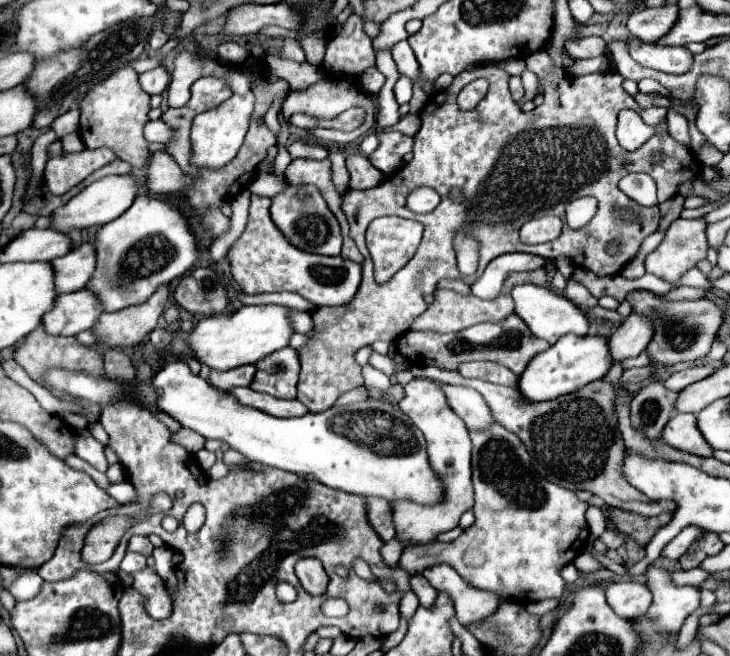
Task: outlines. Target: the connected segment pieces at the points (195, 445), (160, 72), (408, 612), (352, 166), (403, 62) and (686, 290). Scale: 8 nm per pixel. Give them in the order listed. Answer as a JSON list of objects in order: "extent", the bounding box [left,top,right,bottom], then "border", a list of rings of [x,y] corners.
[{"extent":[172,429,206,453],"border":[[[180,429],[178,433],[172,435],[172,443],[182,445],[188,453],[196,453],[196,451],[200,451],[200,449],[204,447],[204,441],[206,441],[206,439],[204,439],[202,435],[198,435],[198,433],[190,431],[190,429]]]},{"extent":[138,65,170,95],"border":[[[162,65],[156,67],[156,69],[152,69],[152,71],[146,71],[146,73],[140,73],[140,75],[138,75],[138,83],[140,83],[140,87],[142,87],[148,95],[162,93],[162,91],[166,89],[168,81],[170,81],[170,75],[168,75],[168,71],[166,71]]]},{"extent":[400,591,418,619],"border":[[[406,591],[406,593],[402,595],[402,599],[400,599],[400,613],[402,613],[406,619],[410,619],[416,609],[418,609],[418,597],[416,597],[412,591]]]},{"extent":[346,155,384,189],"border":[[[366,155],[346,157],[346,169],[350,173],[350,189],[372,189],[384,181],[384,175],[370,163]]]},{"extent":[392,41,418,79],"border":[[[400,41],[392,47],[392,57],[398,65],[398,71],[402,75],[408,75],[410,79],[416,79],[416,71],[418,71],[418,63],[416,63],[416,57],[412,55],[412,49],[406,41]]]},{"extent":[666,287,708,299],"border":[[[678,287],[666,293],[666,297],[668,299],[700,299],[706,295],[706,291],[708,289],[702,289],[702,287]]]}]

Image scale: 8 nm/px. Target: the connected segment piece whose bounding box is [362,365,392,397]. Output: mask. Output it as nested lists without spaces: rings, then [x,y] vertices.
[[[364,365],[362,367],[362,375],[364,375],[364,385],[366,387],[374,387],[380,393],[384,393],[386,397],[390,395],[390,387],[392,387],[392,379],[388,375],[384,375],[382,371],[374,369],[372,365]]]

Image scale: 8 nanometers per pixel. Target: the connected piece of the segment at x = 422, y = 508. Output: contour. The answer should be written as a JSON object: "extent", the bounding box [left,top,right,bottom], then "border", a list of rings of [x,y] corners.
{"extent":[390,379,474,547],"border":[[[412,379],[404,387],[404,391],[406,395],[398,405],[412,419],[412,423],[424,433],[430,467],[436,471],[436,475],[444,485],[444,497],[440,503],[434,503],[434,505],[420,505],[408,499],[390,501],[396,539],[404,547],[410,547],[410,545],[428,545],[436,541],[440,533],[454,529],[460,521],[460,515],[474,505],[474,499],[472,499],[474,491],[470,481],[470,473],[472,473],[470,471],[470,451],[472,451],[470,435],[468,435],[468,429],[464,427],[464,421],[448,405],[442,387],[428,379]]]}

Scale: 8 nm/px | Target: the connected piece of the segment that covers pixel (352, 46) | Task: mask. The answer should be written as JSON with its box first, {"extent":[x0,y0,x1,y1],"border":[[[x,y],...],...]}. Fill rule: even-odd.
{"extent":[324,13,374,77],"border":[[[352,13],[342,31],[328,43],[324,69],[330,75],[358,77],[368,67],[374,67],[372,41],[362,31],[362,19]]]}

